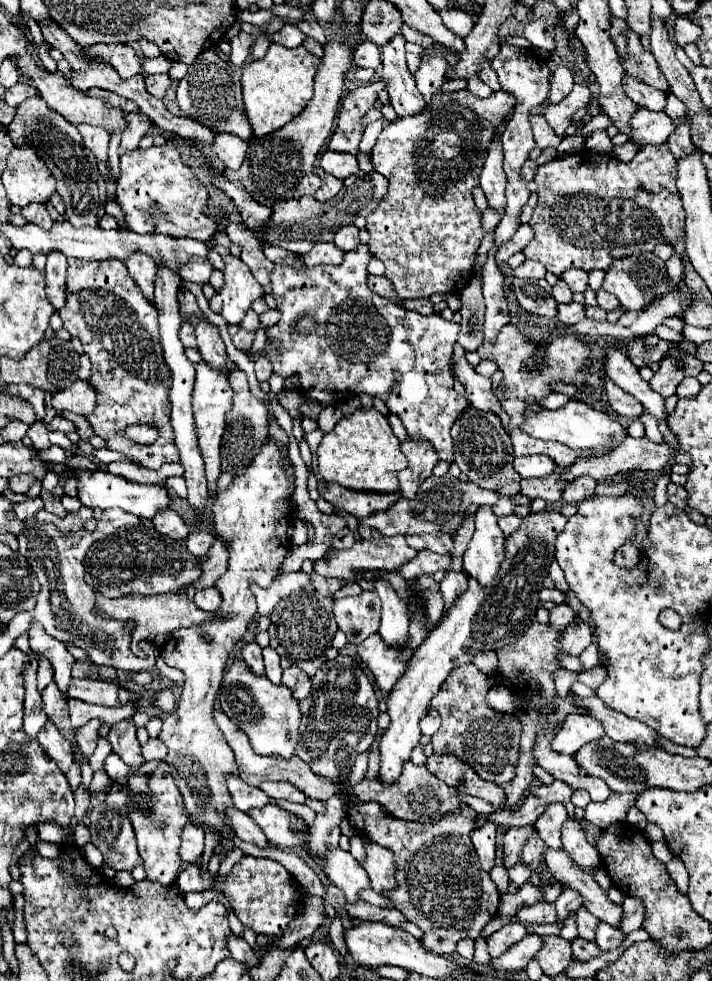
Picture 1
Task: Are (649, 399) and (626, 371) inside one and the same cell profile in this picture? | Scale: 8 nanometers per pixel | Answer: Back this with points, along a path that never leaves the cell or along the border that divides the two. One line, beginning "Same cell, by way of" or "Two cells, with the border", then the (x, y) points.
Same cell, by way of (632, 387)

